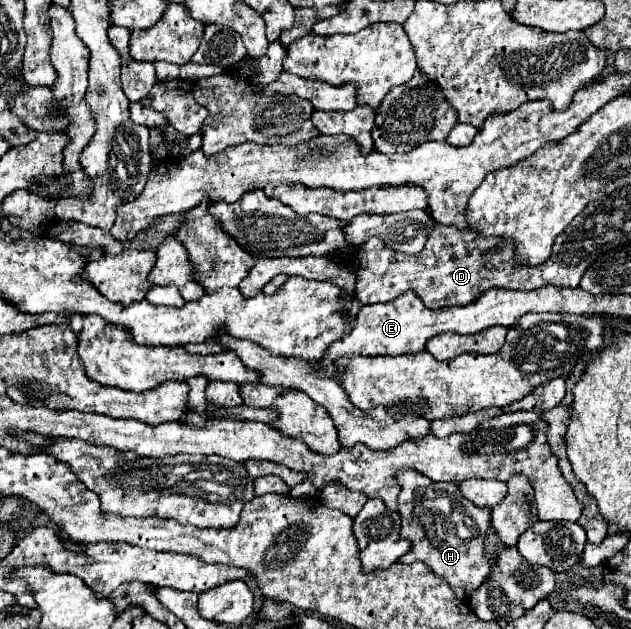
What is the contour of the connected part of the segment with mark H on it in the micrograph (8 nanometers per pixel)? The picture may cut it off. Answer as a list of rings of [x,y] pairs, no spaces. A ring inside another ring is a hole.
[[[414,470],[400,472],[400,474],[398,474],[398,480],[400,480],[400,486],[402,486],[402,490],[400,490],[400,498],[398,498],[398,512],[400,512],[400,518],[402,518],[400,536],[402,536],[402,538],[406,538],[406,540],[412,544],[410,552],[406,552],[406,554],[400,558],[400,562],[402,562],[402,564],[424,562],[424,564],[426,564],[426,566],[428,566],[436,576],[440,576],[442,580],[446,580],[446,582],[450,584],[450,588],[454,590],[454,594],[456,594],[458,598],[468,598],[468,596],[470,596],[470,592],[474,592],[474,588],[478,588],[478,584],[482,584],[482,580],[488,576],[488,572],[490,572],[490,568],[492,568],[492,562],[490,562],[490,560],[488,560],[488,556],[484,554],[484,538],[486,538],[486,530],[488,530],[488,526],[490,526],[490,510],[486,510],[486,508],[478,508],[478,506],[474,506],[472,502],[468,502],[468,500],[460,494],[460,490],[458,490],[458,486],[456,486],[456,484],[434,482],[434,480],[430,480],[430,478],[426,478],[426,476],[422,476],[422,474],[414,472]],[[434,488],[448,488],[448,496],[442,496],[442,498],[446,498],[446,504],[442,504],[442,506],[440,506],[440,510],[438,510],[438,498],[434,500]]]

